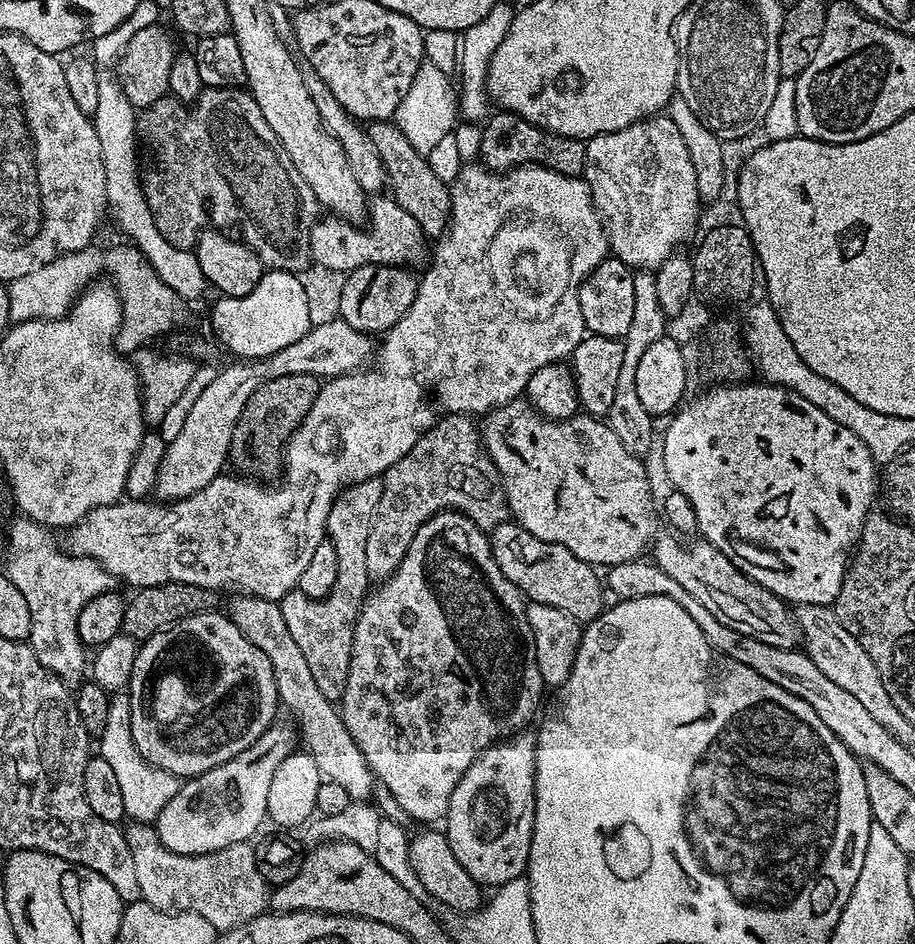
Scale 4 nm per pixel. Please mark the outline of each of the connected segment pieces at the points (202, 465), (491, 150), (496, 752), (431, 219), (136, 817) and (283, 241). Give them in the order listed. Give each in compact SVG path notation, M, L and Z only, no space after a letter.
M333 318L325 324L313 323L309 332L298 342L264 359L249 359L247 362L234 362L238 364L221 367L214 382L197 395L178 438L166 444L162 466L156 479L155 499L160 502L175 502L190 494L198 494L198 490L214 482L214 478L225 471L230 460L234 426L238 418L242 418L242 410L250 394L254 394L254 390L258 390L265 380L273 376L294 374L331 378L355 372L363 369L373 359L372 340L369 333L354 330L354 326L350 326L345 320Z
M496 110L483 121L478 160L491 172L509 172L512 168L523 168L525 164L539 164L558 174L580 176L586 162L584 145L585 141L547 132L513 112Z
M521 730L516 735L508 737L507 740L501 740L499 744L491 744L472 763L470 770L466 770L466 774L462 774L458 786L454 786L454 794L450 794L450 806L446 817L446 825L448 824L446 835L450 842L450 850L454 850L454 858L458 858L458 862L462 862L462 866L466 869L466 874L470 874L470 878L474 878L481 886L505 884L514 878L525 875L528 870L528 855L530 854L530 842L532 841L532 831L534 830L533 808L536 807L536 732L528 731Z
M372 122L366 131L380 161L384 163L384 174L387 187L393 200L422 226L425 237L439 238L444 235L452 214L452 193L449 185L428 165L425 153L414 150L406 138L402 138L402 130L394 122Z
M127 691L117 692L112 696L110 715L106 717L106 730L102 730L98 744L98 755L106 762L110 762L110 767L114 769L114 774L118 778L125 817L134 822L155 821L156 815L163 810L166 802L170 802L170 798L178 794L182 780L181 777L146 762L146 758L142 758L142 754L134 746L130 730L130 698Z
M241 87L205 88L191 106L183 104L181 100L169 94L139 113L136 130L139 139L143 143L144 140L148 143L148 148L152 151L153 158L156 159L156 168L150 169L148 176L146 172L142 180L142 187L146 202L150 206L150 214L154 214L154 222L158 222L158 230L162 230L162 238L166 238L166 242L179 248L192 250L195 249L196 240L204 229L231 230L230 228L237 228L240 231L239 239L251 248L265 269L303 273L303 268L310 264L308 233L311 232L312 225L318 219L316 195L314 190L310 190L310 186L306 186L302 174L298 174L298 170L294 170L294 162L290 162L282 142L278 142L278 134L274 134L274 130L270 130L269 124L266 123L266 118L262 118L262 110L258 110L258 102L254 102L251 92L243 90Z

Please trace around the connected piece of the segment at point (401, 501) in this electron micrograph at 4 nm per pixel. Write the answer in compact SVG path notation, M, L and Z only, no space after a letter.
M460 414L455 417L456 424L447 424L447 419L441 418L437 420L434 427L426 430L422 434L422 438L418 438L418 442L414 442L414 446L410 446L410 450L406 454L402 454L402 458L398 458L398 462L394 462L394 466L390 466L383 474L382 498L378 502L378 506L374 510L374 518L370 522L370 534L366 537L366 570L368 571L368 579L372 582L383 582L389 580L394 574L394 570L398 570L398 566L402 562L402 558L406 554L406 550L410 546L410 542L414 541L414 534L416 534L421 526L430 518L434 518L440 512L460 512L466 518L470 518L475 522L479 528L491 530L500 524L507 524L510 520L510 513L508 511L508 499L504 493L504 484L500 480L500 472L494 466L494 462L490 458L485 441L480 441L482 437L481 429L478 427L471 415Z

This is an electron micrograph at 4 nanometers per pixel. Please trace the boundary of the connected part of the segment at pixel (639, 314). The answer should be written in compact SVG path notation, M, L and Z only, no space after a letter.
M637 271L634 282L634 318L631 319L629 332L622 338L624 341L624 353L622 354L622 370L618 374L618 387L614 394L614 403L610 406L606 423L614 434L618 434L618 442L630 450L630 454L641 458L647 457L647 452L652 448L652 417L642 406L638 398L638 390L634 390L634 373L638 370L638 362L650 342L658 342L666 334L666 317L662 306L658 306L658 293L654 286L654 275L651 271Z

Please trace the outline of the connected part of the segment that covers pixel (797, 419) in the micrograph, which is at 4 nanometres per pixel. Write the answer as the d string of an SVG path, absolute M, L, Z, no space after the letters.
M724 382L721 388L713 392L704 392L689 399L667 421L668 429L664 432L664 472L673 489L681 492L689 500L693 510L694 528L708 543L720 540L717 550L723 548L736 548L736 556L760 556L760 584L766 586L777 598L789 605L797 604L827 604L835 605L838 598L838 590L844 581L844 573L848 570L850 553L855 549L859 539L864 520L874 507L872 499L876 496L876 484L878 488L878 465L873 460L870 450L862 446L862 438L850 434L846 426L838 426L834 418L822 414L818 406L806 402L802 394L792 392L777 384L759 382L760 384L748 384L749 382Z

